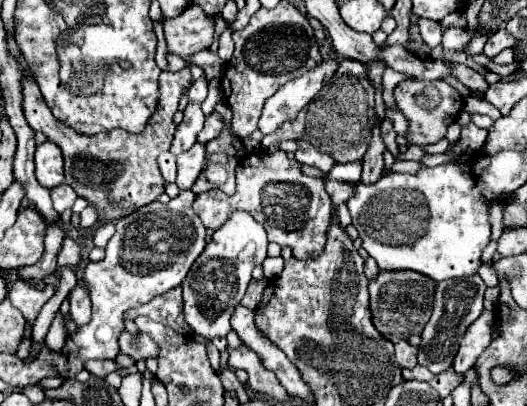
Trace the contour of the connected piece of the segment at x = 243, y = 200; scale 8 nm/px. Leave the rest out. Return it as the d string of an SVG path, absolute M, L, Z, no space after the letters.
M286 152L246 154L238 162L234 196L226 196L220 190L208 190L198 194L194 202L194 212L200 216L202 224L212 230L218 230L232 210L250 212L252 218L266 228L268 240L280 246L290 246L296 258L316 258L316 254L324 250L324 238L332 212L330 196L324 190L324 180L302 174L302 166L294 158L288 158Z

